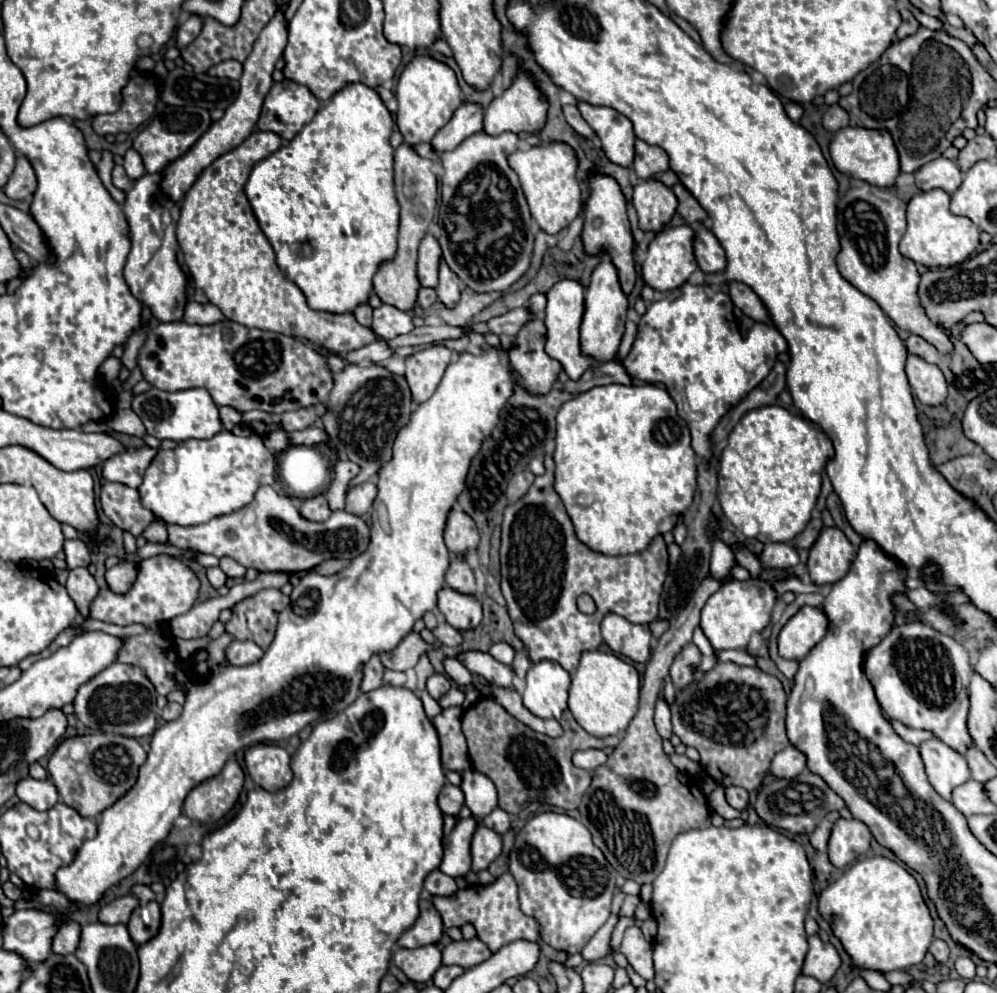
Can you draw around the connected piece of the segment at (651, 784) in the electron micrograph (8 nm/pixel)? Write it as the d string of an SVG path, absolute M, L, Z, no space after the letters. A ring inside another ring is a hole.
M706 578L694 592L690 604L670 624L670 628L658 638L658 648L648 660L644 684L640 690L640 710L632 718L624 740L616 746L614 754L604 766L594 772L592 784L580 804L580 822L590 830L594 844L604 852L612 868L628 880L652 884L662 872L668 848L678 832L710 826L708 798L700 786L686 774L682 774L664 754L662 738L654 728L654 704L658 690L670 670L676 654L690 644L692 632L698 626L702 604L720 588L720 582Z

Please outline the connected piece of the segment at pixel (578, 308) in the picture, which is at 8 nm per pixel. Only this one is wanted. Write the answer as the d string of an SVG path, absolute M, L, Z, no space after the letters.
M560 280L550 288L550 292L546 292L546 296L548 296L546 318L544 318L544 324L548 328L546 352L554 360L558 360L564 366L570 380L576 382L590 366L596 364L596 360L592 356L586 356L580 350L580 324L582 324L582 314L584 314L584 286L576 280Z

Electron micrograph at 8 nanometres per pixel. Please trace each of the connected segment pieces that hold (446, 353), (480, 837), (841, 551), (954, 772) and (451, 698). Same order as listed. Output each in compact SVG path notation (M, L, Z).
M434 344L406 358L406 380L416 404L434 394L434 388L438 388L438 380L442 380L442 372L446 372L446 364L450 364L452 356L454 352L450 348Z
M484 824L476 826L476 832L472 836L472 870L480 872L490 866L492 860L496 860L502 852L502 836L498 836L494 830L486 828Z
M824 528L808 556L808 574L816 586L834 584L846 576L852 560L854 546L838 528Z
M928 740L920 744L920 756L926 766L932 788L948 802L952 802L952 790L970 780L970 768L964 756L958 756L950 746L940 740Z
M452 688L446 696L442 696L442 700L438 700L442 708L448 708L448 706L460 706L464 702L464 690L460 688Z

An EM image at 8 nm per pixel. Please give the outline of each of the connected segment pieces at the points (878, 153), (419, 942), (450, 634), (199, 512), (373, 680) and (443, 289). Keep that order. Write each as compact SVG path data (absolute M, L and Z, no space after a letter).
M842 128L832 136L830 154L840 172L850 174L852 178L866 180L880 188L894 188L896 178L900 176L900 158L896 144L886 130L866 130L866 128Z
M420 900L420 916L414 922L414 926L400 936L398 946L418 948L426 944L436 944L440 936L442 936L442 918L438 916L438 910L430 900Z
M440 622L440 624L432 630L432 634L434 634L434 638L436 638L440 644L444 644L444 646L458 646L458 644L462 642L462 634L460 634L458 630L450 628L450 624L446 624L446 622Z
M222 430L210 440L184 440L172 450L160 450L152 464L148 466L144 474L144 482L140 484L140 500L142 506L152 510L156 516L164 518L170 524L180 524L180 526L194 526L194 524L204 524L212 520L214 516L230 514L240 510L242 506L250 504L254 500L256 490L260 488L262 480L262 470L264 464L274 464L276 468L276 458L274 454L264 446L262 436L250 434L250 436L234 436L228 430Z
M374 654L374 656L364 664L364 670L362 670L364 676L362 676L360 690L362 690L362 692L368 692L368 690L374 690L374 688L382 686L382 684L384 684L384 682L382 682L382 670L384 670L384 666L382 666L378 654Z
M442 258L440 260L440 284L436 288L438 300L442 300L448 308L452 308L460 300L460 290L462 290L462 284L460 284L458 276L450 270L450 266Z

